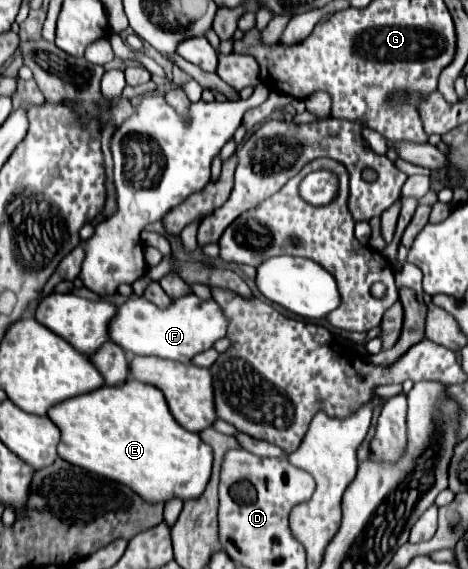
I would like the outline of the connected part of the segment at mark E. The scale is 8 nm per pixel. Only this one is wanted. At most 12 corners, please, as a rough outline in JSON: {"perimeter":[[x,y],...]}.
{"perimeter":[[156,386],[58,402],[60,458],[148,502],[198,498],[210,446]]}

